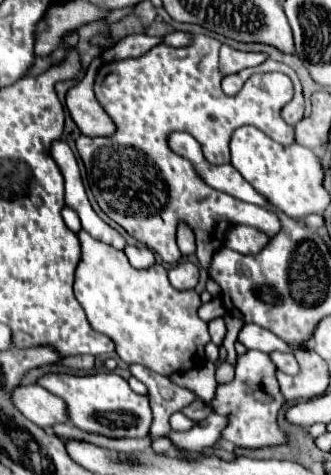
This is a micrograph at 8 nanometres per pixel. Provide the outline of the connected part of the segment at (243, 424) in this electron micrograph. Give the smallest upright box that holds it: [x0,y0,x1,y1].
[210,350,286,448]

